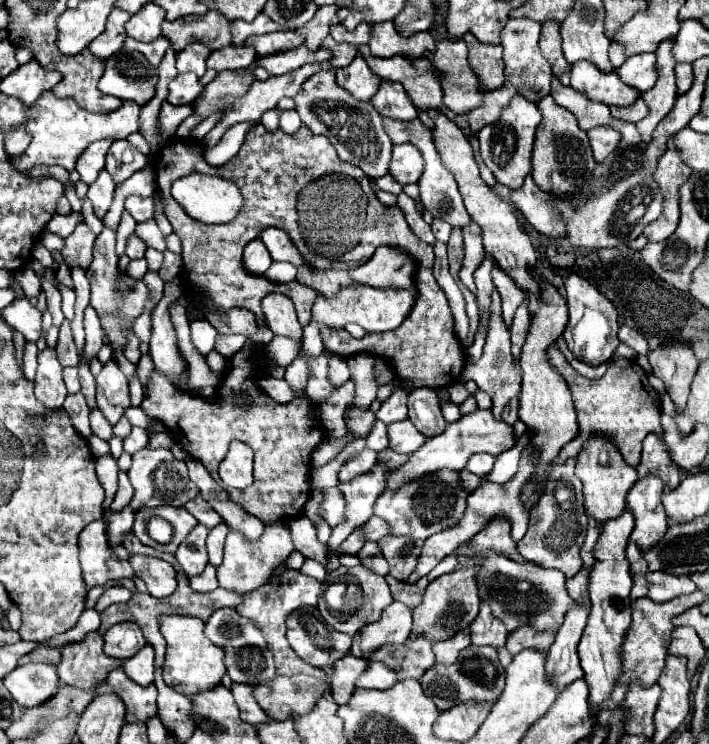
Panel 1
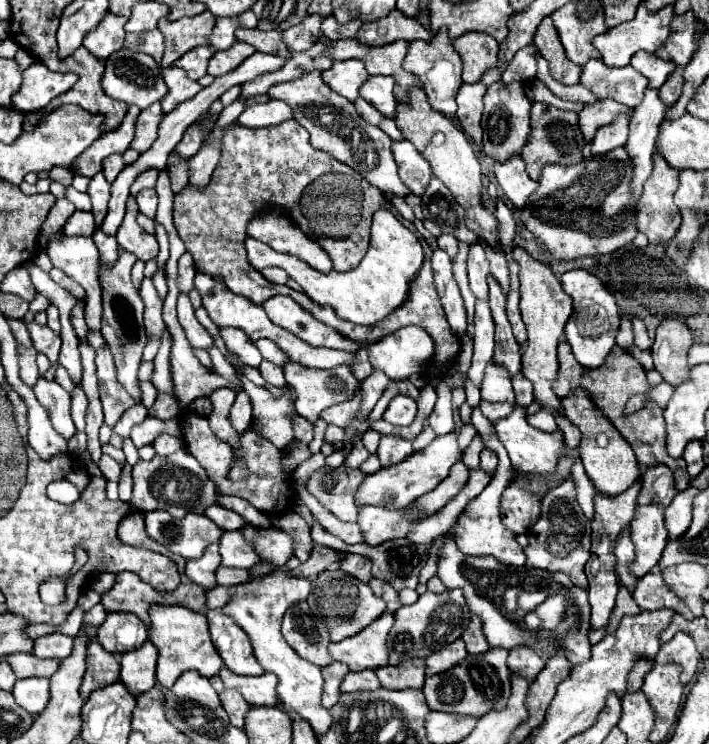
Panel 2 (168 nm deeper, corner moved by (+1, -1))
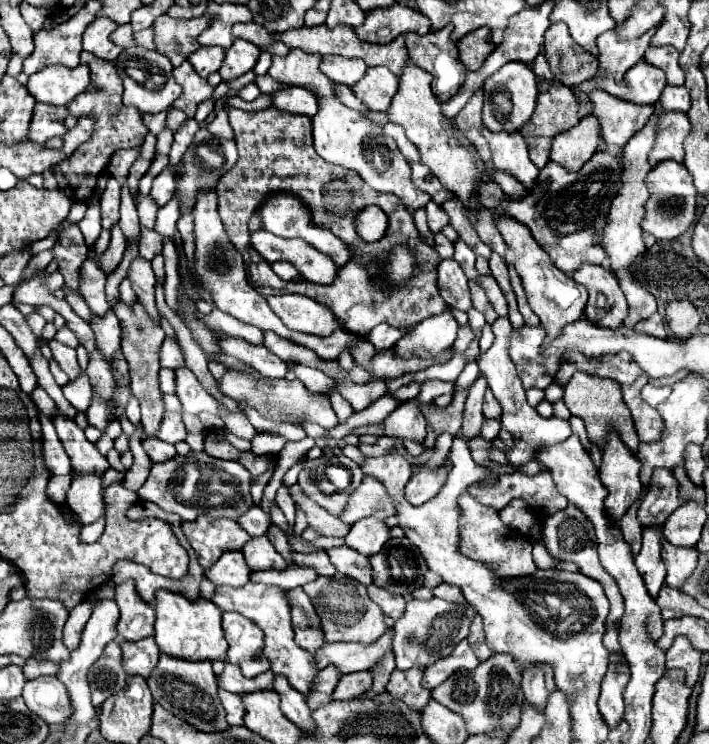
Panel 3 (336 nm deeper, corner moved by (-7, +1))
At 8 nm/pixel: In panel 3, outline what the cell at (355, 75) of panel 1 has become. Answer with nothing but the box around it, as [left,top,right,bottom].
[320,56,366,86]

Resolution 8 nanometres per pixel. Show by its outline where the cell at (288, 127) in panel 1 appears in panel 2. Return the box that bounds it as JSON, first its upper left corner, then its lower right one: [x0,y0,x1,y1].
[238,100,292,128]

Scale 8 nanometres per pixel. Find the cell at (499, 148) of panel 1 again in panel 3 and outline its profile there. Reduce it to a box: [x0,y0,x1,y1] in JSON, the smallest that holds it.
[482,62,536,132]

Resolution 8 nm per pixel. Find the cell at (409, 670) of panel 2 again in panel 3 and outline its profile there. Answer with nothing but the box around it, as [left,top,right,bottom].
[386,666,430,710]

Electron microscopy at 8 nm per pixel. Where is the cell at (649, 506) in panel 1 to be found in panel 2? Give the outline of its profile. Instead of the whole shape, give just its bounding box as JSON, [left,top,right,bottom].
[630,504,668,580]

